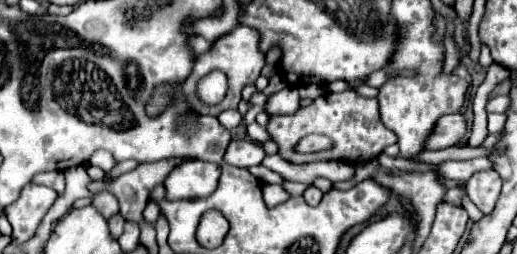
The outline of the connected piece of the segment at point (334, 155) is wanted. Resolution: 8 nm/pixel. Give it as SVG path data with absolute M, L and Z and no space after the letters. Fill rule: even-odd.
M346 90L342 94L324 94L316 98L310 106L298 108L294 114L288 116L270 116L266 124L266 132L278 144L278 154L292 164L306 164L306 162L346 162L346 164L362 164L378 158L382 150L390 144L398 142L398 136L388 130L378 112L378 100L360 96L354 90ZM308 134L326 134L334 140L334 148L316 152L316 154L296 154L294 146L300 138Z

